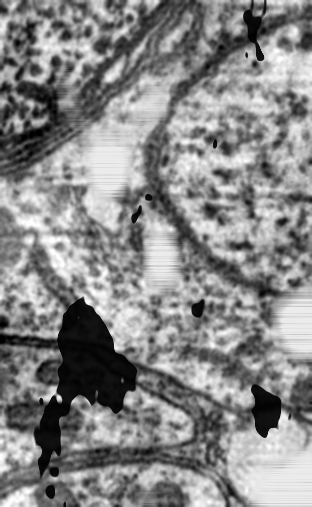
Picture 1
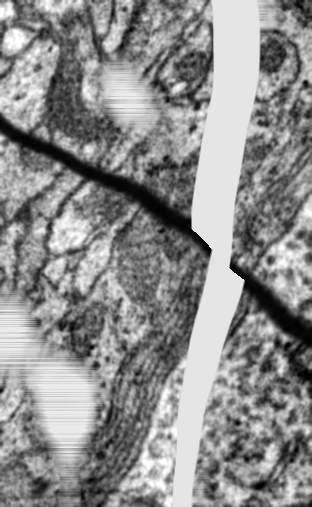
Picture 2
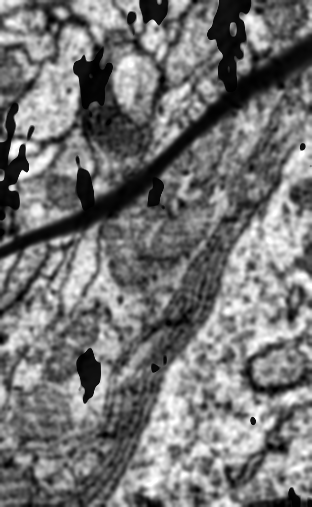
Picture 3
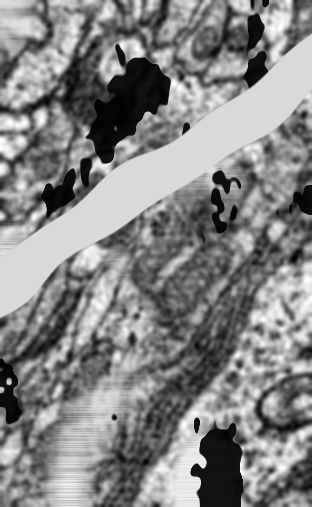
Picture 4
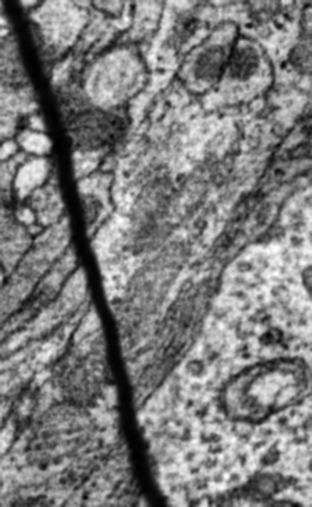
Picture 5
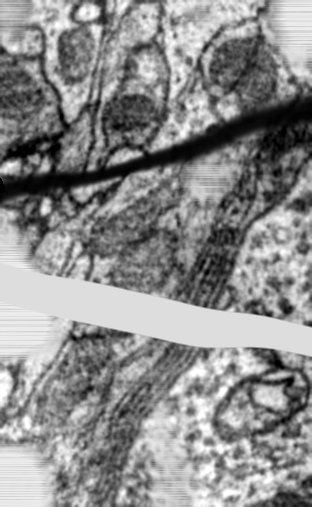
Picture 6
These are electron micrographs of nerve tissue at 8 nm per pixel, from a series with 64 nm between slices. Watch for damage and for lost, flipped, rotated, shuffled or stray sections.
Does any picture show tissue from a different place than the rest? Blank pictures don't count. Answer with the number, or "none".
1

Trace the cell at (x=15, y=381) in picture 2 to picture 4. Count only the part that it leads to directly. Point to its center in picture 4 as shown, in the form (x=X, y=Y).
(x=6, y=456)

